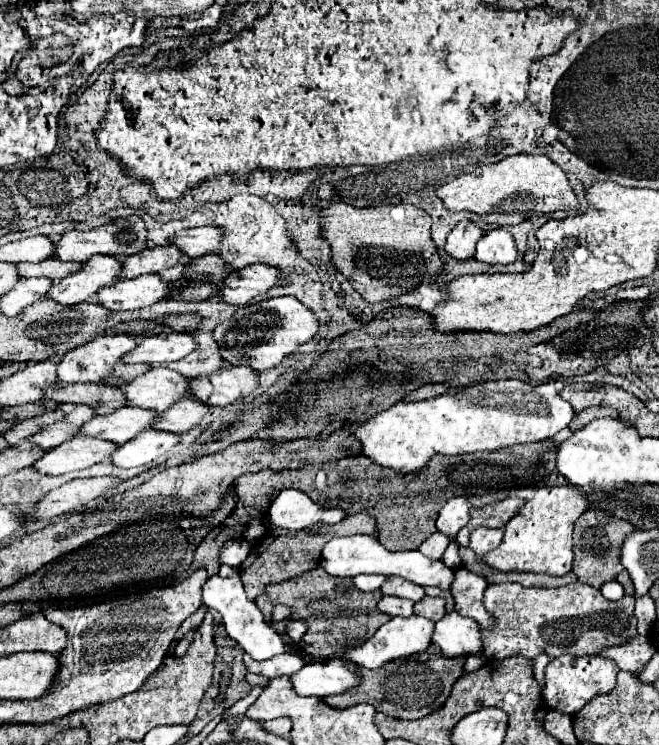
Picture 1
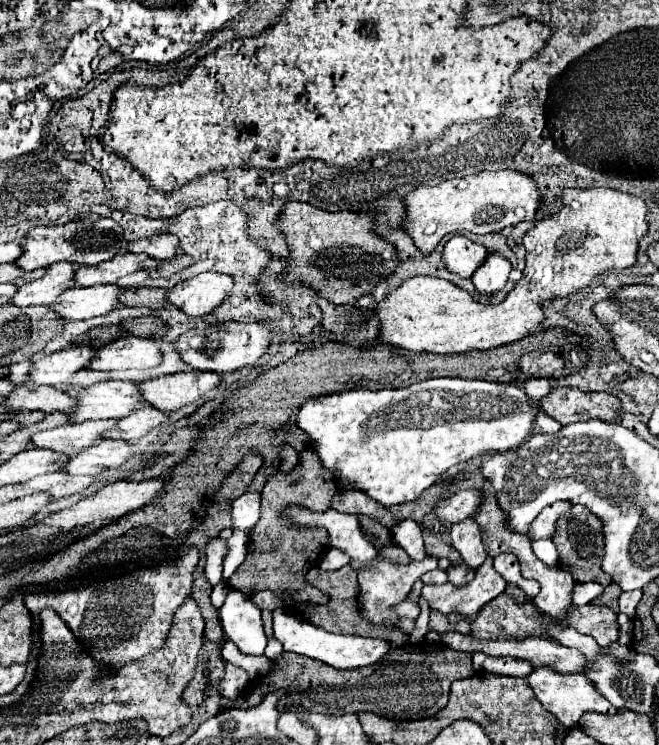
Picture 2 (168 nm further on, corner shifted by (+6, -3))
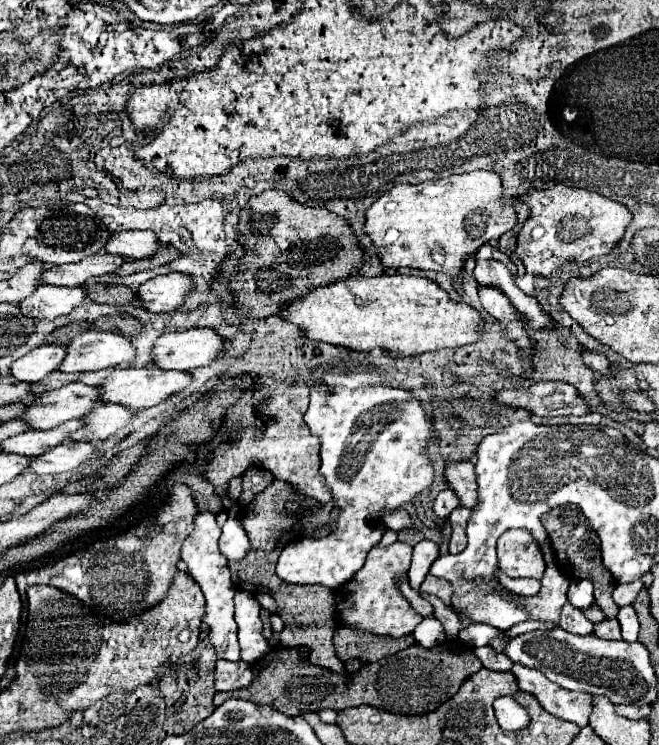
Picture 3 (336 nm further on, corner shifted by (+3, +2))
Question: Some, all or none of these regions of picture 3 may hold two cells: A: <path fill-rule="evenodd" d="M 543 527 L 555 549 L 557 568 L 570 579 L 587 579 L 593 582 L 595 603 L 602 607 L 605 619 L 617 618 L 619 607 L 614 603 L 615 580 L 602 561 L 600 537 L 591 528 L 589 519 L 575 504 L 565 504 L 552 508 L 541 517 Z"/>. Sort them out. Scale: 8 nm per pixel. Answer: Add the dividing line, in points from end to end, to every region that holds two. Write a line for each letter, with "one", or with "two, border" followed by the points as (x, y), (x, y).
A: one

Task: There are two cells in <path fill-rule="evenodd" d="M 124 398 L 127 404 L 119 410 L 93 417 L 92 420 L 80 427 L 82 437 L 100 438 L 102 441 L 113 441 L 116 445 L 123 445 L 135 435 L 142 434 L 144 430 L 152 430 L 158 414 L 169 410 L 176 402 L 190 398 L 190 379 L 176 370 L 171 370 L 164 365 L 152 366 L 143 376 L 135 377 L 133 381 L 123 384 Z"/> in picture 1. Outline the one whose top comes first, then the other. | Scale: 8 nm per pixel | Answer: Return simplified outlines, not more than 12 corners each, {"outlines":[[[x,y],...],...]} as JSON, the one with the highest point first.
{"outlines":[[[163,364],[124,383],[126,406],[158,414],[190,398],[190,379]],[[140,406],[93,417],[82,437],[123,445],[152,430],[158,413]]]}

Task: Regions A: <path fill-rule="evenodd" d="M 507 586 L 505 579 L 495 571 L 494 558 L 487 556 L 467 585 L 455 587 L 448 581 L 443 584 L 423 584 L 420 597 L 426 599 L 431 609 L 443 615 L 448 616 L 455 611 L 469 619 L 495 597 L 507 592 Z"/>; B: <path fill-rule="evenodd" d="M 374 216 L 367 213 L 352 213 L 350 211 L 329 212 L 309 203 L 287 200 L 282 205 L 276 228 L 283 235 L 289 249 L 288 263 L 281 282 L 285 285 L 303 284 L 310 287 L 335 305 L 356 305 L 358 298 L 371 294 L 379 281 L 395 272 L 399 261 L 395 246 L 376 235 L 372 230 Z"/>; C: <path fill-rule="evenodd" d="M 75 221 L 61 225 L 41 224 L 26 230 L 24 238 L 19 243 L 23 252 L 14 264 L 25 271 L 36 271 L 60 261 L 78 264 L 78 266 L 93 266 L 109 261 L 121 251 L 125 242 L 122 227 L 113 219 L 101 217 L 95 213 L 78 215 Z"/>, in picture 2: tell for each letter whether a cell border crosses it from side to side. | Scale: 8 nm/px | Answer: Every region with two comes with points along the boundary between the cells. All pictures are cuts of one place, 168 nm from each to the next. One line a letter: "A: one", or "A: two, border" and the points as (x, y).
A: one
B: one
C: one

